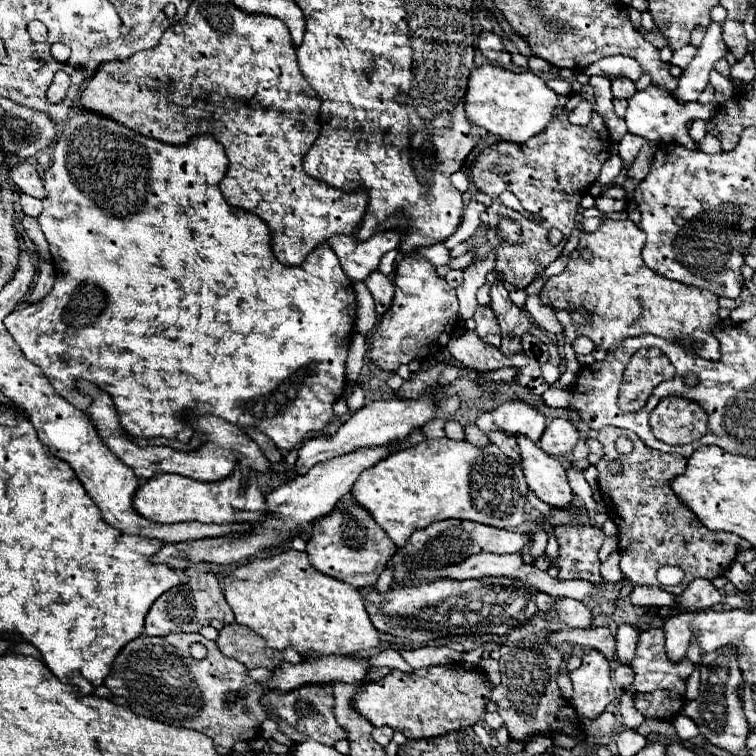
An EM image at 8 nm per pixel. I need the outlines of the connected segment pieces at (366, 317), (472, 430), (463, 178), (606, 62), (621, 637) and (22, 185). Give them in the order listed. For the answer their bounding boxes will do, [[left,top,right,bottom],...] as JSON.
[[355,283,377,335],[465,424,491,446],[451,171,471,193],[583,56,643,81],[615,625,637,663],[11,161,47,199]]

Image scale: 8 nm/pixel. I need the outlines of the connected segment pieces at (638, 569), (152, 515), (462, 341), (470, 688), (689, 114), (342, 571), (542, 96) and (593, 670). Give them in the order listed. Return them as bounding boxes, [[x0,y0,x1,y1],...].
[[597,427,741,595],[133,467,267,523],[447,331,529,373],[351,663,493,739],[625,87,715,150],[307,495,397,589],[465,63,559,143],[569,651,617,719]]

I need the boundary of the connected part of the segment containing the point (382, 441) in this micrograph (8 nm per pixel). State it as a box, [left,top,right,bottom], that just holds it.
[297,395,437,475]

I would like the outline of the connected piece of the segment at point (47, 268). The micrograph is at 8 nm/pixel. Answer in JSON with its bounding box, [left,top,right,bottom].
[27,261,55,303]

